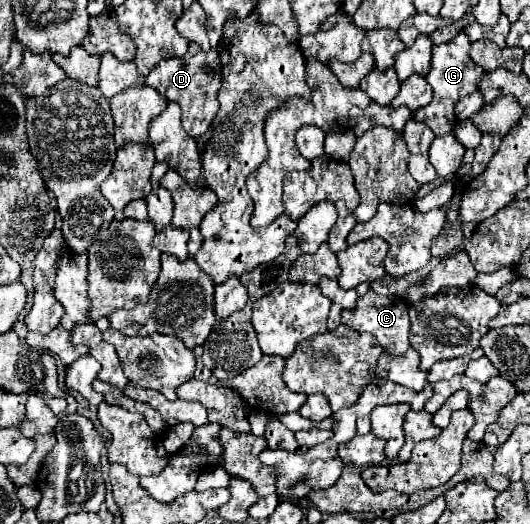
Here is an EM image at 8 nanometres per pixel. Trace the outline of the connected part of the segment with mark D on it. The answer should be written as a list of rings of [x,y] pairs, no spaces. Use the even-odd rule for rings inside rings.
[[[191,43],[187,53],[179,59],[165,59],[161,61],[147,77],[145,77],[145,85],[155,87],[165,99],[179,103],[181,107],[181,123],[183,129],[191,135],[191,137],[203,137],[205,131],[209,129],[211,121],[215,119],[217,111],[219,111],[219,101],[217,101],[217,91],[221,85],[221,65],[219,65],[219,55],[215,49],[211,51],[201,51],[199,45]],[[205,67],[213,67],[215,75],[205,73]]]

